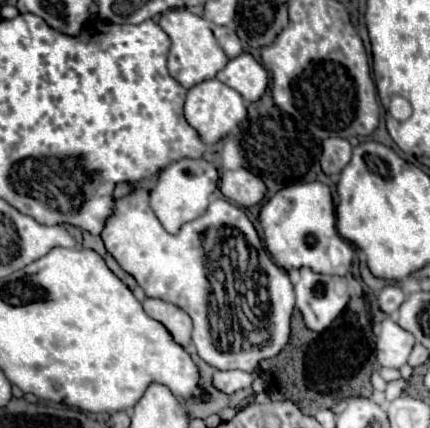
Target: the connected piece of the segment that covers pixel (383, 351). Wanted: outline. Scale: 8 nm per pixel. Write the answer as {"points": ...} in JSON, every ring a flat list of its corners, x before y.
{"points":[[384,319,376,333,376,353,382,367,402,367,414,347,414,335,402,329,396,321]]}

